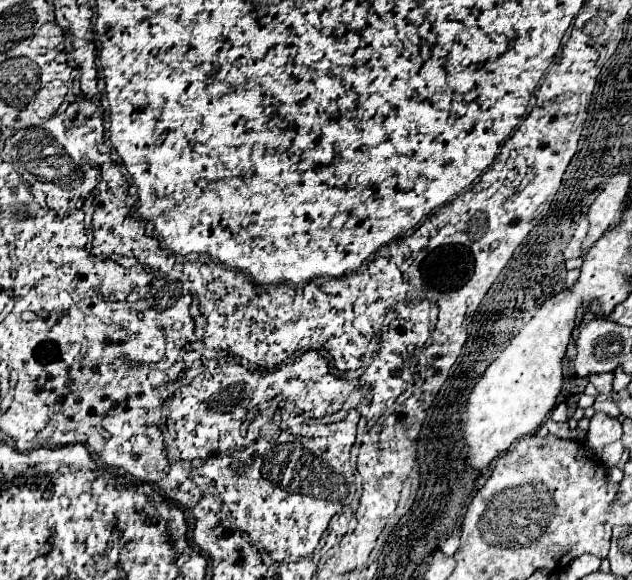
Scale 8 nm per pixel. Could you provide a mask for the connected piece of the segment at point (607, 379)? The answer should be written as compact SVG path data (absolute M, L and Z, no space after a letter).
M599 373L599 375L591 375L589 381L595 385L595 389L599 389L599 393L609 395L611 393L611 379L613 373Z

